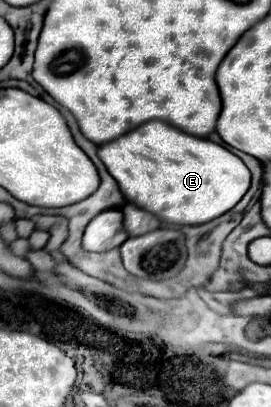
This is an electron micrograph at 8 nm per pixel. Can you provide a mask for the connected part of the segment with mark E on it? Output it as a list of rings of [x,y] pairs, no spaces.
[[[148,121],[136,127],[134,131],[124,133],[112,143],[98,147],[98,157],[106,165],[108,173],[118,181],[126,201],[136,203],[138,207],[152,211],[166,225],[202,225],[208,223],[226,211],[230,211],[250,187],[250,171],[240,157],[230,153],[226,147],[212,143],[210,139],[192,137],[176,127],[170,127],[164,121]]]

